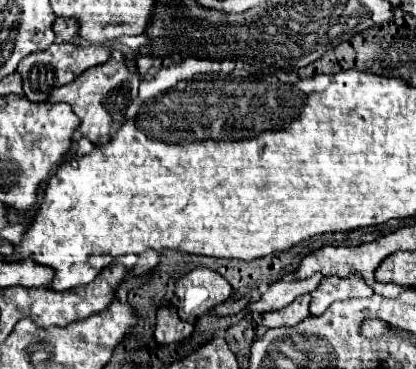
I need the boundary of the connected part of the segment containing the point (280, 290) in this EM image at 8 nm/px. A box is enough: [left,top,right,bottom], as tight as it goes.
[260,275,322,313]

